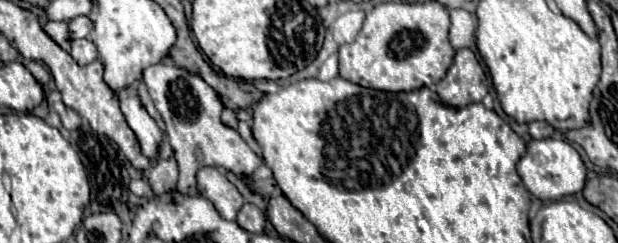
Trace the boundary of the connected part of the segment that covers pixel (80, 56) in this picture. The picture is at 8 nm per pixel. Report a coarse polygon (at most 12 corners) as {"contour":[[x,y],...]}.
{"contour":[[74,40],[70,56],[80,64],[96,60],[90,40]]}

